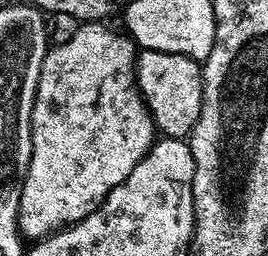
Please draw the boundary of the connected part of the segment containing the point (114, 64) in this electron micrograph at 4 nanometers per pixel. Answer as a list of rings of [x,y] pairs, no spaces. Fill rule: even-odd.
[[[103,21],[84,22],[75,30],[73,37],[69,37],[69,41],[54,44],[43,58],[39,84],[35,90],[35,104],[31,114],[31,167],[23,182],[21,205],[19,206],[19,233],[24,240],[46,239],[48,235],[89,217],[89,213],[95,211],[96,207],[106,199],[107,194],[113,189],[117,189],[117,185],[121,185],[125,181],[125,177],[129,177],[129,173],[133,173],[135,166],[147,156],[147,152],[157,142],[156,125],[151,119],[151,114],[147,112],[147,107],[143,103],[143,97],[135,82],[136,44],[126,34],[118,35],[113,28],[106,27],[107,25]]]

